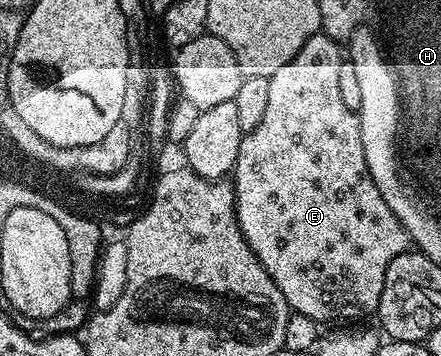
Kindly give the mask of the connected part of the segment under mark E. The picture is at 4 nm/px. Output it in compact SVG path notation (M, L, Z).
M317 34L306 41L302 50L298 50L298 54L294 54L294 58L286 62L286 66L281 66L273 76L268 77L270 95L267 96L266 110L255 128L244 133L234 169L236 221L242 230L245 242L250 246L250 250L254 250L258 262L262 262L270 278L274 278L278 290L282 290L282 298L286 298L289 309L298 314L306 314L306 318L314 318L324 326L327 326L331 320L356 320L359 316L368 315L371 317L382 298L382 282L386 282L386 266L390 266L390 262L394 262L398 254L409 251L410 248L408 231L404 229L394 210L390 210L386 198L382 198L366 164L366 150L362 148L359 115L352 112L350 106L346 106L346 102L342 102L338 86L338 66L341 59L341 45L326 35Z

